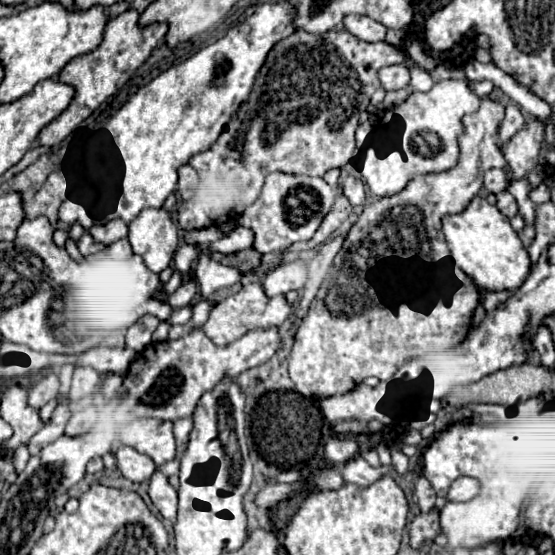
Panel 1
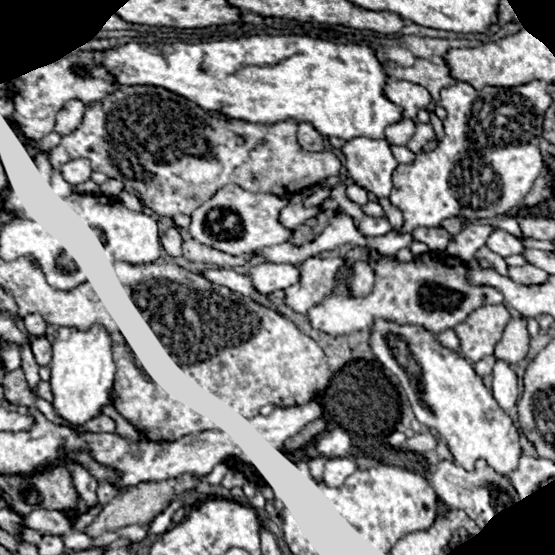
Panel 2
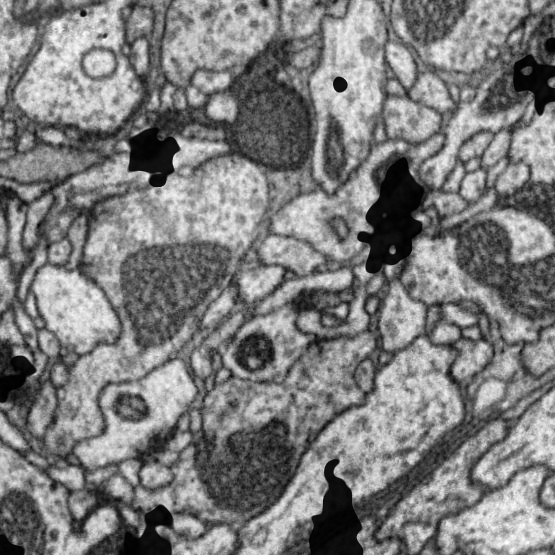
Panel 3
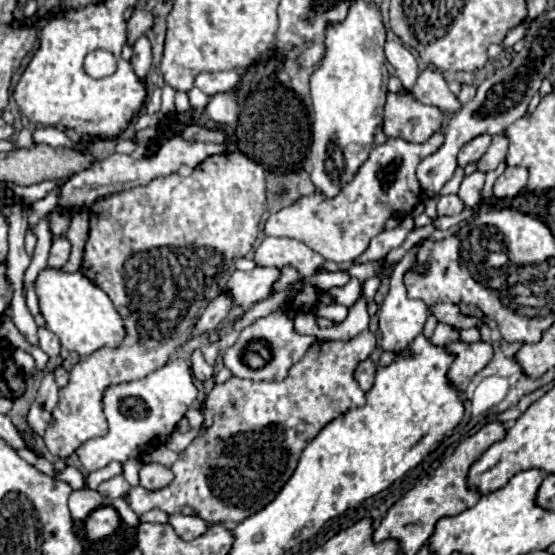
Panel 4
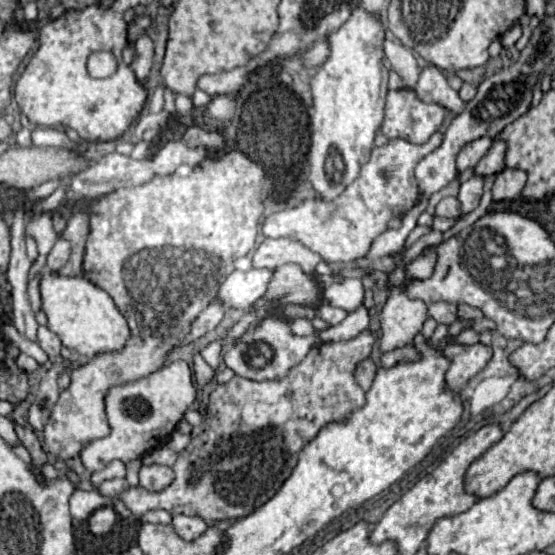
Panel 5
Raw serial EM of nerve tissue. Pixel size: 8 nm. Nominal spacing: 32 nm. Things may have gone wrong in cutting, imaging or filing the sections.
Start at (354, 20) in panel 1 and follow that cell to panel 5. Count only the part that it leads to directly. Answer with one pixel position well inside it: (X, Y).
(189, 528)

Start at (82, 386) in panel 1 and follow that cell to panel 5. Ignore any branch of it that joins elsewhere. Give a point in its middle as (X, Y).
(471, 192)

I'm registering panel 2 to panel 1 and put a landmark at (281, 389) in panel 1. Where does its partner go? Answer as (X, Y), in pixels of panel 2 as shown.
(342, 367)

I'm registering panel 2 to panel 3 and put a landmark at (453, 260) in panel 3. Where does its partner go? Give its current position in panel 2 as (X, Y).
(444, 188)

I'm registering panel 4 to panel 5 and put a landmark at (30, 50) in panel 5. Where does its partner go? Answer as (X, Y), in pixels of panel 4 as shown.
(30, 50)

